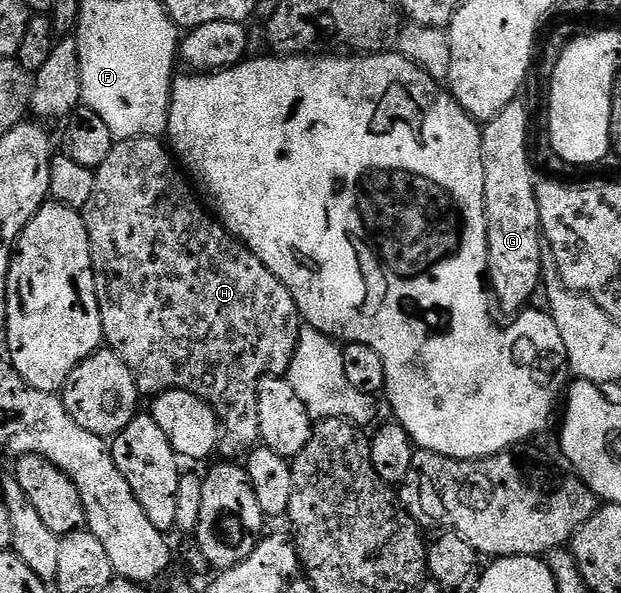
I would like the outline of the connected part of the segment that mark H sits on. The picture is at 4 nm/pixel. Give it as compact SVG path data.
M140 135L131 141L116 141L113 151L109 151L109 159L105 159L105 163L101 163L95 170L93 196L81 212L91 244L91 265L95 269L95 286L103 324L103 340L106 348L113 350L130 367L140 394L158 395L167 389L188 389L191 393L196 393L219 417L222 432L225 434L221 441L222 448L251 451L261 441L259 435L261 415L257 411L259 383L268 375L283 377L290 367L299 342L301 328L299 308L293 295L280 283L277 275L273 275L273 271L269 271L269 267L265 267L265 263L261 263L261 259L257 259L257 255L253 255L238 237L231 236L206 208L203 210L199 206L200 198L198 196L195 198L191 194L192 186L181 169L179 174L178 168L180 169L180 166L176 158L160 138Z

